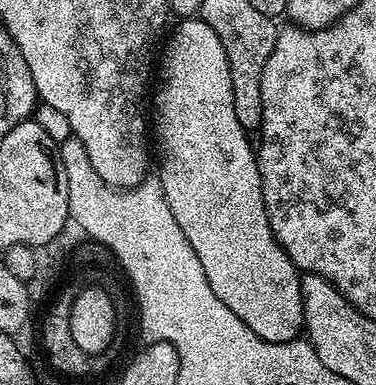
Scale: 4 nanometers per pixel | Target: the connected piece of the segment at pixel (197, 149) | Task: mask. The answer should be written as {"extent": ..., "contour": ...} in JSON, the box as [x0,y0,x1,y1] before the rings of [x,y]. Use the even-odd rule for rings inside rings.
{"extent":[150,18,304,342],"contour":[[[199,18],[179,21],[176,33],[163,45],[164,57],[158,60],[158,79],[150,96],[150,120],[154,125],[154,144],[160,147],[158,179],[166,194],[174,222],[182,226],[186,242],[194,246],[202,270],[210,282],[210,290],[218,294],[226,306],[258,338],[266,342],[290,342],[301,335],[304,327],[304,302],[301,271],[272,234],[266,202],[262,194],[262,178],[256,161],[256,148],[234,114],[234,86],[230,84],[230,62],[222,41],[206,22]]]}

